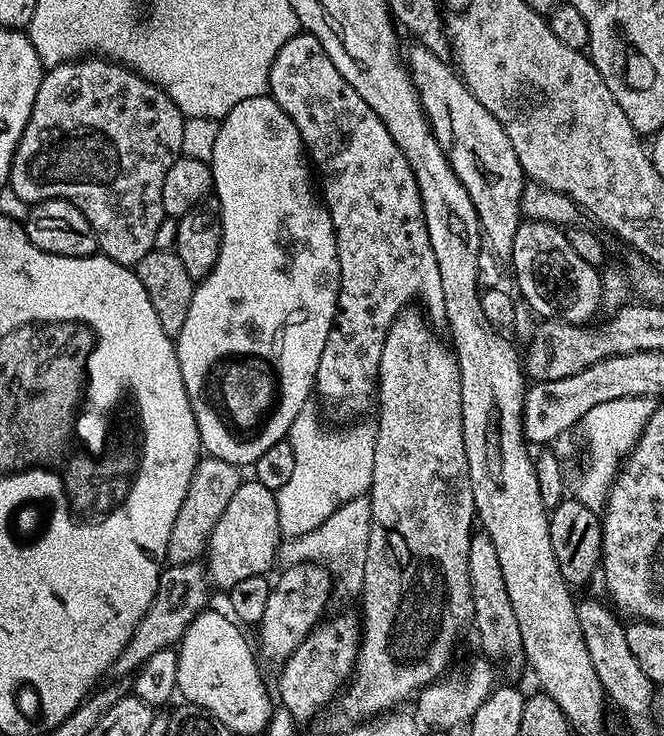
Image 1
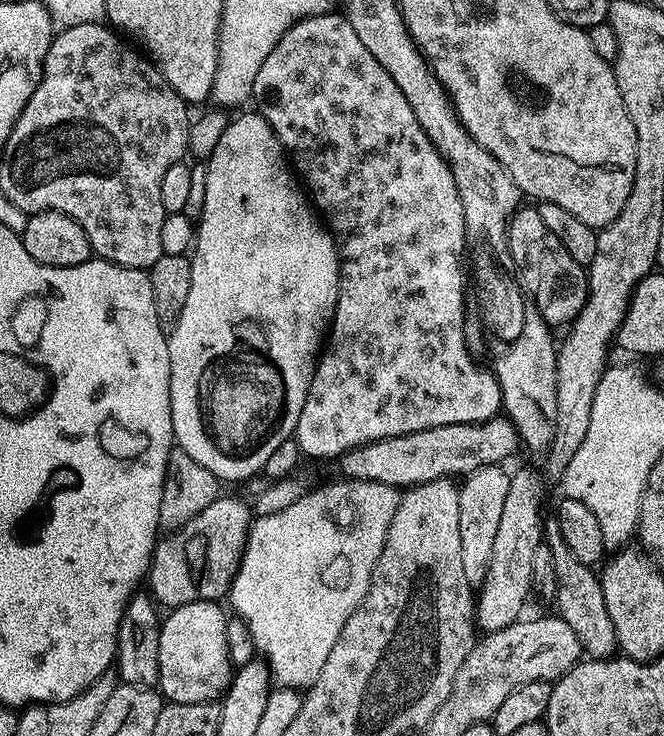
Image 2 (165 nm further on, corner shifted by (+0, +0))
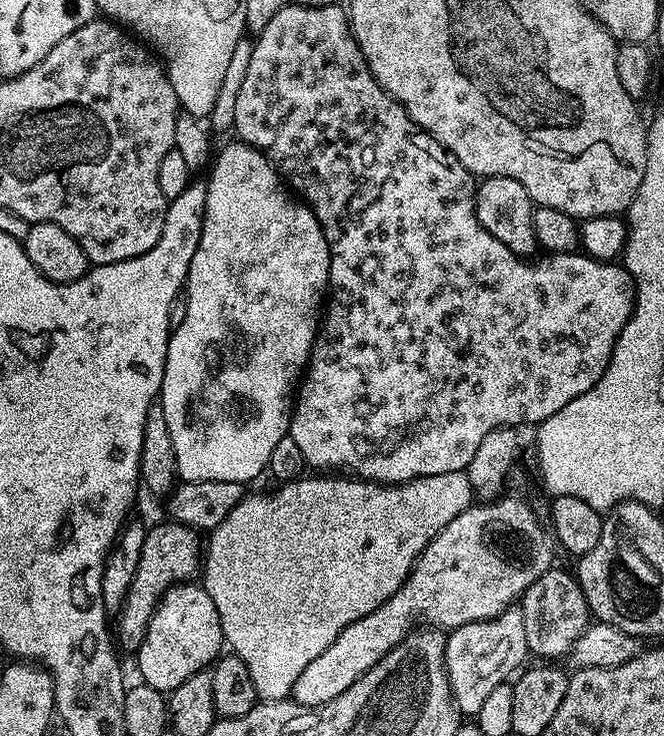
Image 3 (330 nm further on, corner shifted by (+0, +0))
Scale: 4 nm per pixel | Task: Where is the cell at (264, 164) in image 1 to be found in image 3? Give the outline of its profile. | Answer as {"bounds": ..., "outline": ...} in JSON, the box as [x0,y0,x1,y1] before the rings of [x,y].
{"bounds":[158,142,330,485],"outline":[[[235,142],[215,153],[206,176],[208,193],[206,194],[206,210],[204,225],[198,246],[194,250],[194,258],[190,262],[186,281],[186,318],[182,318],[182,326],[171,329],[166,350],[166,366],[158,397],[158,407],[166,414],[166,426],[170,426],[170,442],[174,442],[176,455],[176,475],[181,481],[194,482],[238,482],[247,485],[248,480],[263,473],[270,462],[270,454],[278,442],[288,435],[288,424],[292,420],[294,393],[301,383],[308,366],[308,357],[312,355],[312,343],[322,319],[322,305],[329,291],[328,271],[330,270],[330,254],[328,243],[324,237],[322,226],[312,209],[290,191],[272,161],[264,153],[259,152],[246,143]]]}

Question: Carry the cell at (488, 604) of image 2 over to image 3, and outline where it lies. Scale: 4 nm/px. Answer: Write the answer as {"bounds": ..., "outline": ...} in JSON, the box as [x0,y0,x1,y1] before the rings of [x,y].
{"bounds":[444,606,529,717],"outline":[[[518,606],[507,608],[489,620],[470,622],[451,629],[444,641],[444,665],[456,707],[465,717],[476,717],[494,686],[505,683],[529,656],[526,622],[522,622],[522,610]]]}

